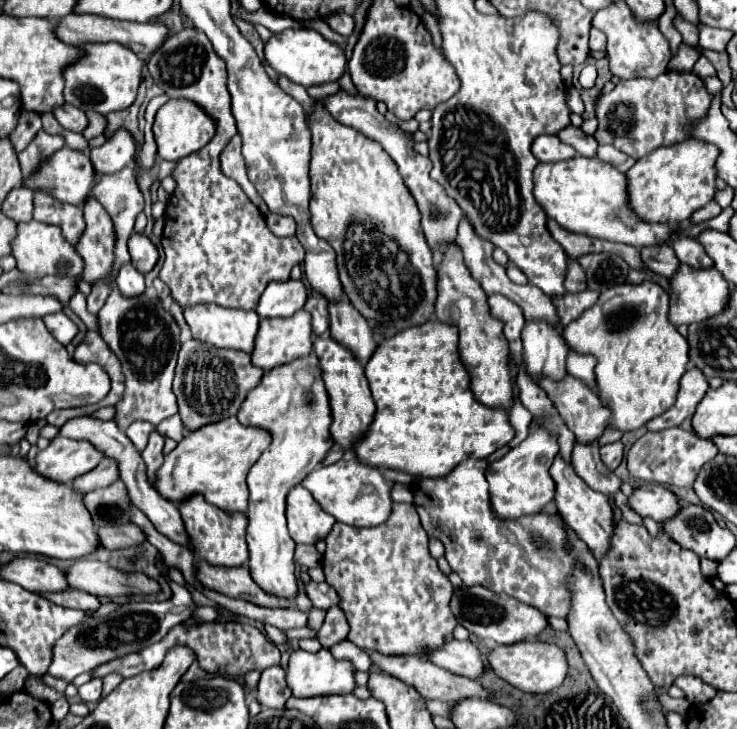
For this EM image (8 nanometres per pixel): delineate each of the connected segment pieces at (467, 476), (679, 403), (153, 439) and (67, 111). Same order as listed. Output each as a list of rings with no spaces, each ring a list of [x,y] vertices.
[[[467,459],[459,463],[445,477],[417,477],[411,483],[411,491],[413,491],[413,505],[421,517],[423,529],[427,531],[429,537],[435,537],[443,543],[445,559],[467,587],[483,585],[493,593],[505,593],[513,599],[533,605],[551,617],[567,619],[567,615],[571,613],[571,589],[567,581],[575,575],[583,575],[585,567],[571,555],[565,521],[561,519],[559,513],[553,515],[533,513],[533,515],[523,515],[519,519],[497,517],[489,499],[489,483],[485,479],[487,467],[489,467],[487,461]]]
[[[697,367],[689,369],[681,377],[681,387],[679,387],[679,395],[677,395],[675,405],[669,407],[667,413],[651,419],[651,423],[647,423],[647,429],[649,431],[661,431],[661,429],[681,425],[685,419],[693,417],[697,403],[705,397],[707,391],[709,391],[707,377]]]
[[[153,431],[149,435],[149,443],[147,447],[141,451],[141,457],[145,461],[145,467],[147,467],[147,479],[151,485],[155,485],[155,479],[157,479],[157,469],[163,465],[163,437]]]
[[[65,103],[63,107],[57,107],[55,117],[67,131],[75,131],[75,133],[81,133],[89,125],[87,115],[83,111],[79,111],[77,107],[71,107],[69,103]]]

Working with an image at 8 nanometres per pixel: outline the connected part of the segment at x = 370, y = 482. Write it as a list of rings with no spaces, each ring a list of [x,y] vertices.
[[[353,453],[343,455],[341,461],[329,467],[317,467],[303,479],[301,485],[313,495],[321,509],[333,515],[339,523],[353,527],[375,527],[383,523],[391,511],[389,485],[385,485],[381,471],[377,467],[359,463]]]

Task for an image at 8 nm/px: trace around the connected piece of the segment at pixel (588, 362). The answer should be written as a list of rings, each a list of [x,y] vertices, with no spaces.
[[[567,345],[567,373],[573,375],[575,379],[583,381],[587,387],[591,387],[593,391],[597,391],[597,383],[595,383],[595,365],[597,359],[591,355],[583,355],[571,349],[571,345]]]

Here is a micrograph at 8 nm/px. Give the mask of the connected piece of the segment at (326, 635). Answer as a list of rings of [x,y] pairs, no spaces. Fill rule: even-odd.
[[[331,607],[331,609],[327,611],[327,617],[325,617],[323,627],[319,629],[317,639],[319,639],[319,643],[321,643],[325,649],[329,649],[329,647],[335,645],[337,641],[345,639],[347,633],[349,633],[349,623],[347,623],[347,619],[345,619],[345,613],[343,613],[339,607]]]

